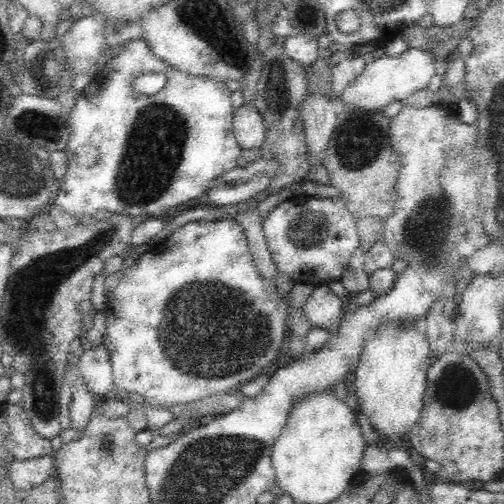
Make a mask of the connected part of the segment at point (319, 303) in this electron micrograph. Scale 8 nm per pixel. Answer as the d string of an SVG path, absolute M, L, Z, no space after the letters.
M328 284L316 285L304 304L304 316L311 326L325 328L330 334L338 328L343 312L342 299Z

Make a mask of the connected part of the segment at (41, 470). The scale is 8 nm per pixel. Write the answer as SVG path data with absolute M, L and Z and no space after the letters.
M53 455L26 460L14 460L8 469L8 477L18 490L28 490L41 485L54 471Z

